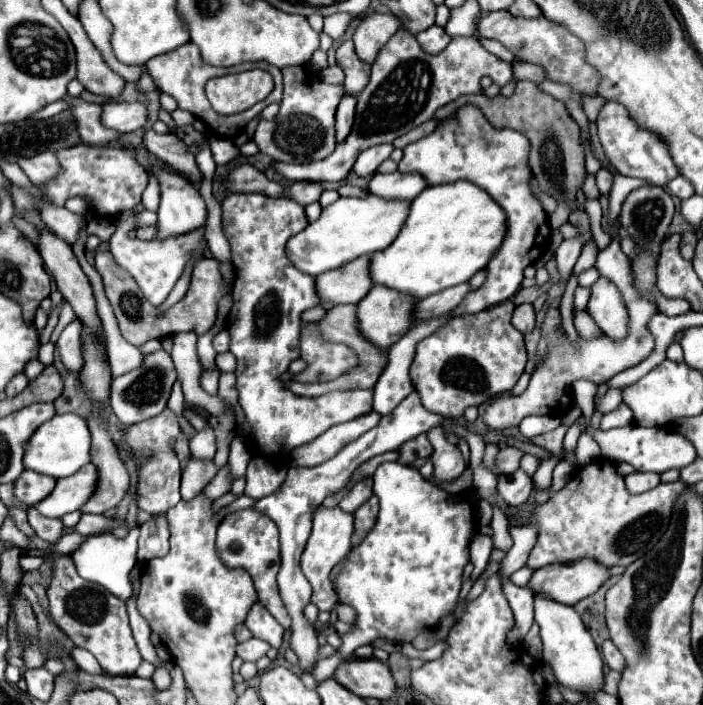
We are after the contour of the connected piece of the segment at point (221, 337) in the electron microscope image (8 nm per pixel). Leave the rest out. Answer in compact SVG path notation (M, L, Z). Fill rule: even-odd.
M223 329L221 333L217 333L217 335L213 337L213 349L215 349L217 353L225 353L225 351L229 349L229 335L227 335L227 329Z

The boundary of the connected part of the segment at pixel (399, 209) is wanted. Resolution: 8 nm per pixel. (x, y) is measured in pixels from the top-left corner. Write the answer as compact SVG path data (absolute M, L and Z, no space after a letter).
M375 195L365 199L339 197L335 203L321 211L317 221L309 223L301 233L287 241L287 257L299 271L307 275L319 275L329 269L337 269L355 257L385 249L385 245L397 237L407 211L407 201L383 201Z

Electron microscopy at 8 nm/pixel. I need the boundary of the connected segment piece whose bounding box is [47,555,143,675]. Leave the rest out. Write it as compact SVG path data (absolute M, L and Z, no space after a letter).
M61 555L55 559L55 569L47 589L47 599L49 599L49 613L53 615L57 625L81 649L87 649L89 653L93 653L99 665L107 673L123 675L123 673L137 671L143 657L133 639L125 603L119 597L113 597L113 593L109 593L105 587L81 579L69 555Z

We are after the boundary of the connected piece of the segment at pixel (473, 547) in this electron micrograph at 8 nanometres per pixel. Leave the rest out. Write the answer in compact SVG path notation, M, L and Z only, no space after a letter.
M486 535L477 536L470 544L470 561L473 564L471 580L475 583L485 570L493 549L492 538Z

